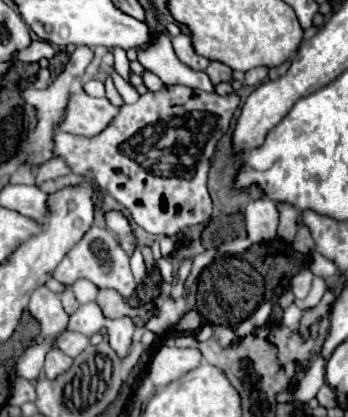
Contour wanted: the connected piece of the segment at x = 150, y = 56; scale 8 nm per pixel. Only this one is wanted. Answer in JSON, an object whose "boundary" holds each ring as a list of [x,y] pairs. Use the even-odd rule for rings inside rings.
{"boundary":[[[157,32],[145,48],[137,48],[137,60],[145,70],[157,74],[165,86],[181,84],[187,88],[215,92],[215,86],[205,72],[195,72],[175,58],[171,38],[165,32]]]}

